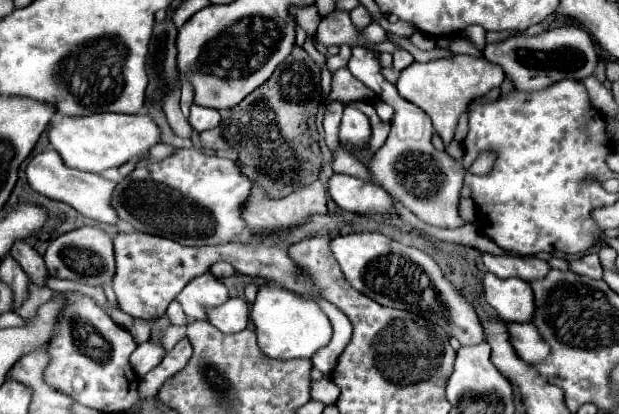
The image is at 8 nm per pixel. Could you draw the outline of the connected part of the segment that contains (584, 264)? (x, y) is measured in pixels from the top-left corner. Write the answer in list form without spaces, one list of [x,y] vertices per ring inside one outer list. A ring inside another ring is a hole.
[[[585,254],[583,258],[569,262],[569,268],[571,268],[575,274],[583,274],[583,276],[589,276],[589,278],[593,278],[593,280],[601,280],[601,278],[603,278],[603,268],[601,268],[601,264],[599,264],[597,254]]]

